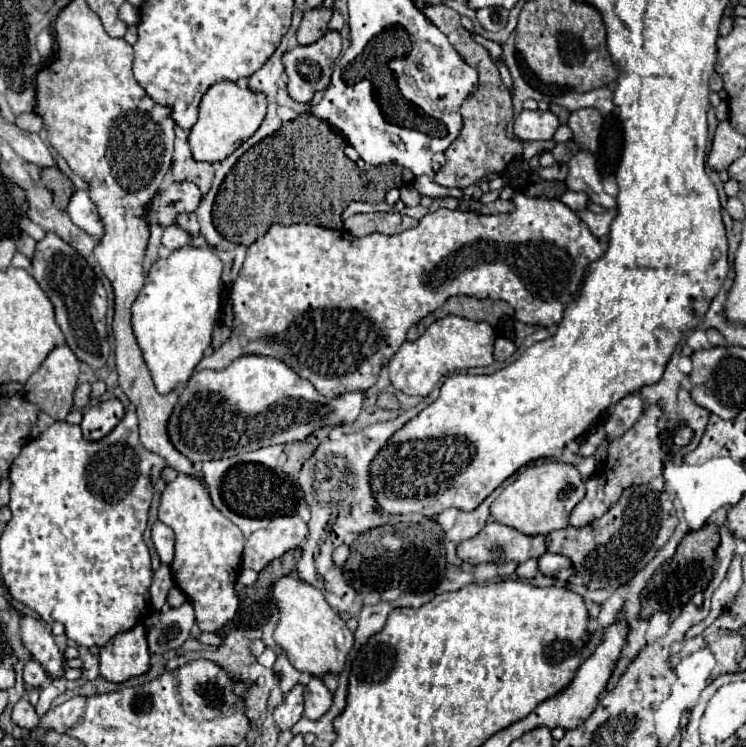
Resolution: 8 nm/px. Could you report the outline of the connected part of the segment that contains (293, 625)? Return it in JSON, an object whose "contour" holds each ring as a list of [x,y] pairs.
{"contour":[[[282,576],[272,588],[272,600],[278,608],[278,626],[274,630],[276,644],[288,654],[290,664],[312,676],[322,676],[326,672],[338,674],[344,664],[346,656],[354,644],[354,634],[346,628],[342,618],[330,608],[324,594],[314,588],[312,584],[296,578],[296,576]]]}

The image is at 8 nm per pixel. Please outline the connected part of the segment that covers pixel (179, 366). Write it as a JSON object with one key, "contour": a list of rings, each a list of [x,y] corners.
{"contour":[[[182,246],[174,250],[168,258],[156,260],[152,264],[148,280],[132,304],[132,330],[144,354],[144,362],[150,368],[156,390],[160,394],[168,394],[176,390],[180,384],[188,382],[196,364],[202,360],[204,350],[210,346],[212,328],[220,312],[220,274],[222,262],[210,248]]]}

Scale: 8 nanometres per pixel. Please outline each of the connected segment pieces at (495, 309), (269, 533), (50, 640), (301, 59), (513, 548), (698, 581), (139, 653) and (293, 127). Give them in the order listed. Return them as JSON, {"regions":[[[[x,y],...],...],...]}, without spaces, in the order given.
{"regions":[[[[452,296],[436,312],[432,312],[428,318],[418,322],[408,332],[408,340],[416,340],[420,336],[420,332],[432,320],[438,320],[438,318],[448,316],[448,314],[454,314],[454,316],[460,316],[460,318],[468,318],[468,320],[476,320],[476,322],[488,322],[488,324],[496,326],[502,316],[514,316],[514,310],[504,300],[490,300],[490,298],[480,300],[480,298],[472,298],[472,296]]],[[[278,516],[268,522],[266,528],[256,530],[244,546],[242,568],[252,568],[260,572],[272,560],[280,558],[284,552],[300,546],[308,536],[308,526],[298,516]]],[[[28,614],[20,616],[20,636],[22,642],[26,644],[24,648],[32,654],[34,660],[38,660],[44,670],[48,670],[52,676],[62,678],[66,664],[64,664],[64,656],[60,654],[52,632],[38,620],[32,618]]],[[[328,30],[320,40],[306,44],[306,46],[296,46],[288,52],[282,54],[282,64],[286,68],[286,76],[288,76],[288,94],[296,100],[296,102],[310,102],[314,92],[328,88],[330,76],[332,76],[332,66],[334,66],[334,58],[338,58],[342,50],[342,38],[338,32]]],[[[488,522],[474,538],[462,540],[456,548],[456,554],[462,562],[470,564],[470,566],[478,566],[484,562],[492,562],[492,564],[504,564],[504,562],[526,562],[530,558],[540,558],[546,552],[546,544],[544,544],[544,536],[526,536],[520,534],[518,530],[498,524],[498,522]]],[[[704,526],[696,532],[688,532],[684,536],[684,540],[678,544],[676,548],[676,554],[672,556],[670,560],[670,566],[668,562],[656,572],[654,576],[654,586],[652,580],[650,584],[644,588],[642,596],[640,596],[640,602],[642,602],[642,610],[640,610],[640,618],[650,618],[654,612],[668,612],[676,606],[682,604],[682,598],[690,598],[694,596],[696,592],[702,592],[706,588],[706,584],[710,582],[712,578],[712,564],[714,564],[714,548],[718,546],[720,542],[720,536],[718,536],[718,526]]],[[[138,624],[132,630],[124,632],[124,634],[116,634],[116,638],[108,640],[100,648],[100,676],[110,682],[124,682],[132,676],[146,674],[150,668],[150,652],[148,652],[148,642],[146,642],[144,634],[146,634],[146,626]]],[[[304,112],[298,118],[282,124],[274,136],[268,136],[252,146],[224,178],[212,210],[216,230],[226,240],[244,246],[250,246],[260,236],[264,236],[272,224],[316,224],[332,230],[342,230],[342,212],[352,200],[384,202],[388,190],[400,188],[404,184],[404,168],[400,164],[380,164],[362,170],[344,154],[342,146],[342,136],[328,122],[316,118],[310,112]]]]}

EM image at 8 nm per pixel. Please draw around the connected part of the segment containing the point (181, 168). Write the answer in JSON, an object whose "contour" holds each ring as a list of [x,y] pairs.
{"contour":[[[188,158],[184,162],[174,162],[172,164],[172,178],[174,182],[194,182],[202,194],[208,192],[212,184],[214,170],[208,162],[196,162],[194,158]]]}

